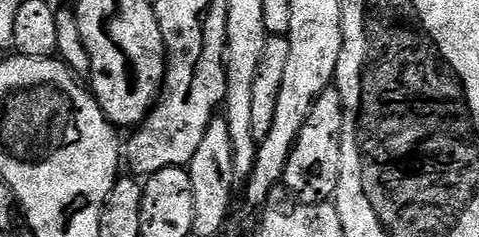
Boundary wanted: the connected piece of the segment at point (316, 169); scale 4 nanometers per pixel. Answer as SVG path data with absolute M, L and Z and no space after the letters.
M337 88L328 89L318 97L316 104L312 104L312 112L308 112L308 120L304 120L304 128L300 128L300 136L288 156L288 164L282 177L286 189L299 202L316 204L333 199L340 180L343 128L342 97Z

